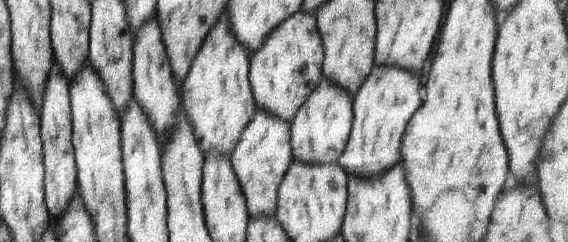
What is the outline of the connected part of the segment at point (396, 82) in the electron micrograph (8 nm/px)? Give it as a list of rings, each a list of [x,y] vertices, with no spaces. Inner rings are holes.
[[[390,65],[373,67],[373,73],[354,97],[353,130],[346,151],[338,160],[349,176],[368,180],[399,165],[406,128],[423,104],[418,93],[420,87],[419,76],[405,69]]]

